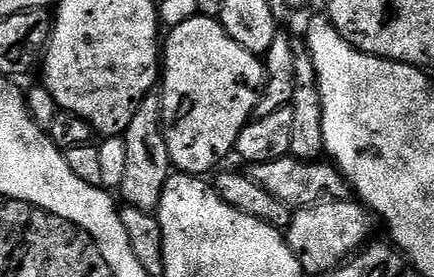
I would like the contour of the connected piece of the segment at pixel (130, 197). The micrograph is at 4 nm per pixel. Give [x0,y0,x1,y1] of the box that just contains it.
[117,92,173,211]

